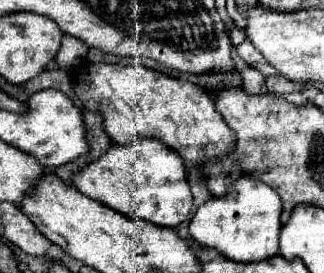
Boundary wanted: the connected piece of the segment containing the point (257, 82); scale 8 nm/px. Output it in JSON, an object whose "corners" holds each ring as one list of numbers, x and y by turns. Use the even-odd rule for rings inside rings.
{"corners":[[243,66,243,68,237,68,239,70,239,74,241,74,241,78,243,78,243,88,245,88,245,92,249,92,249,94,263,94,263,92,267,92,265,88,263,88,263,82,265,82,265,76,259,72,259,70,255,70,255,68,251,68,251,66]]}

